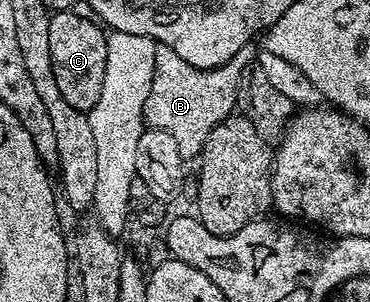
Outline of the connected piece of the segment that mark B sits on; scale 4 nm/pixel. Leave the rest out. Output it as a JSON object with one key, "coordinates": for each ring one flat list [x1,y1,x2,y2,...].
{"coordinates":[[253,43,240,46,240,50,236,50,228,62,215,68,197,68,188,66,188,62,184,62,184,58,180,58,168,46,158,44,154,50,152,86,144,102,142,119,145,127,172,134,182,161,197,161,210,131,235,111,240,78,244,70,255,63,254,47]]}

